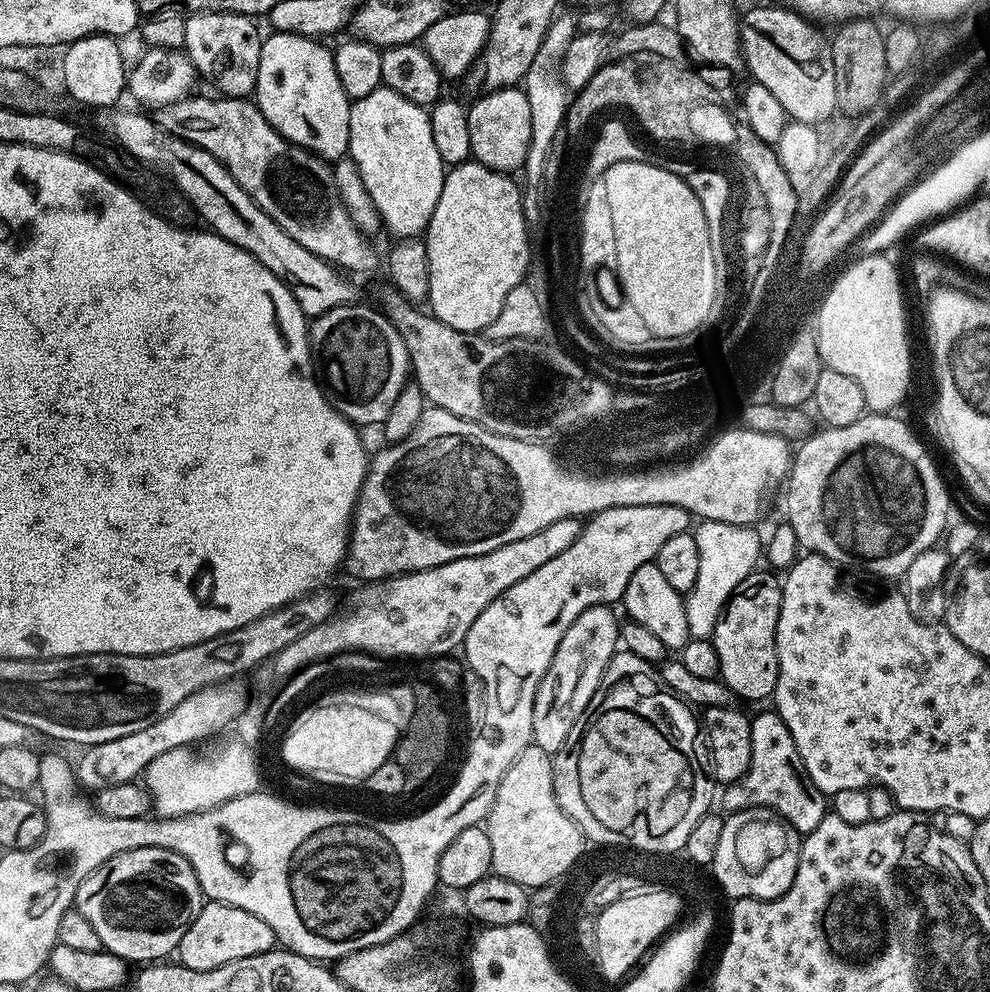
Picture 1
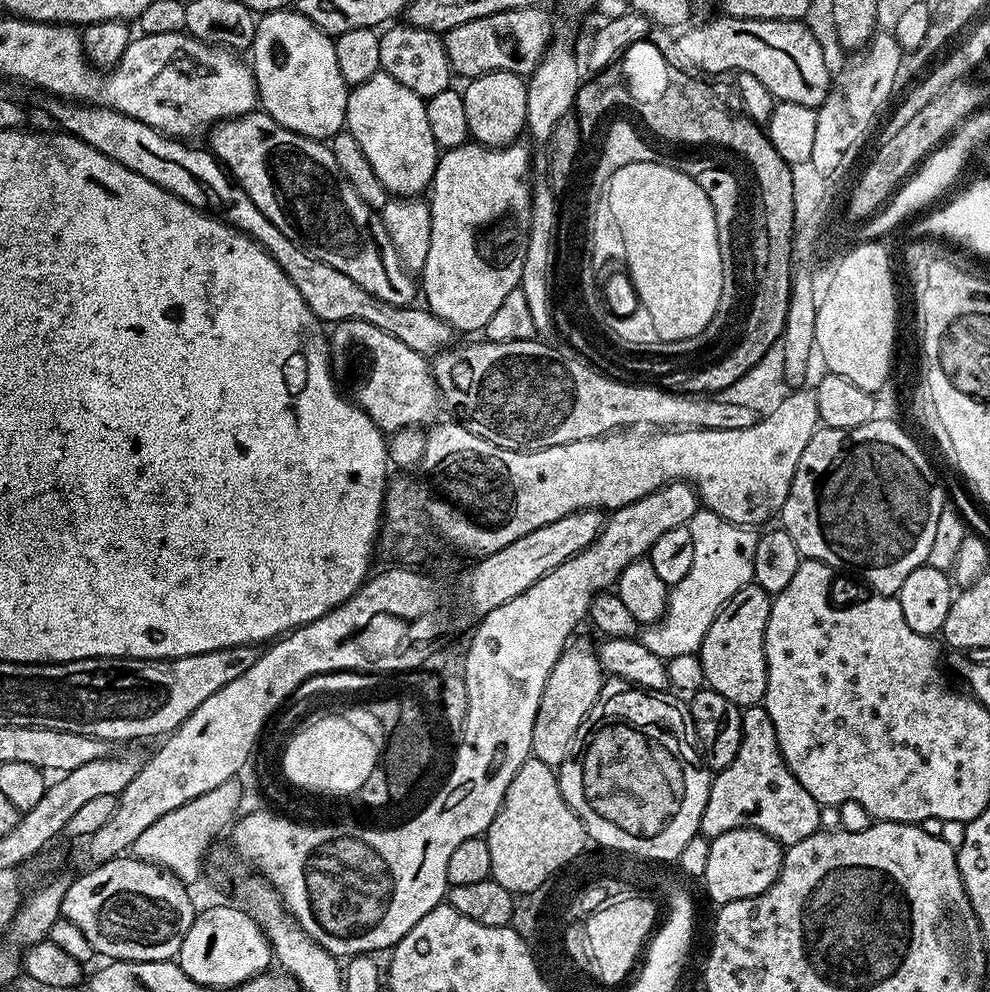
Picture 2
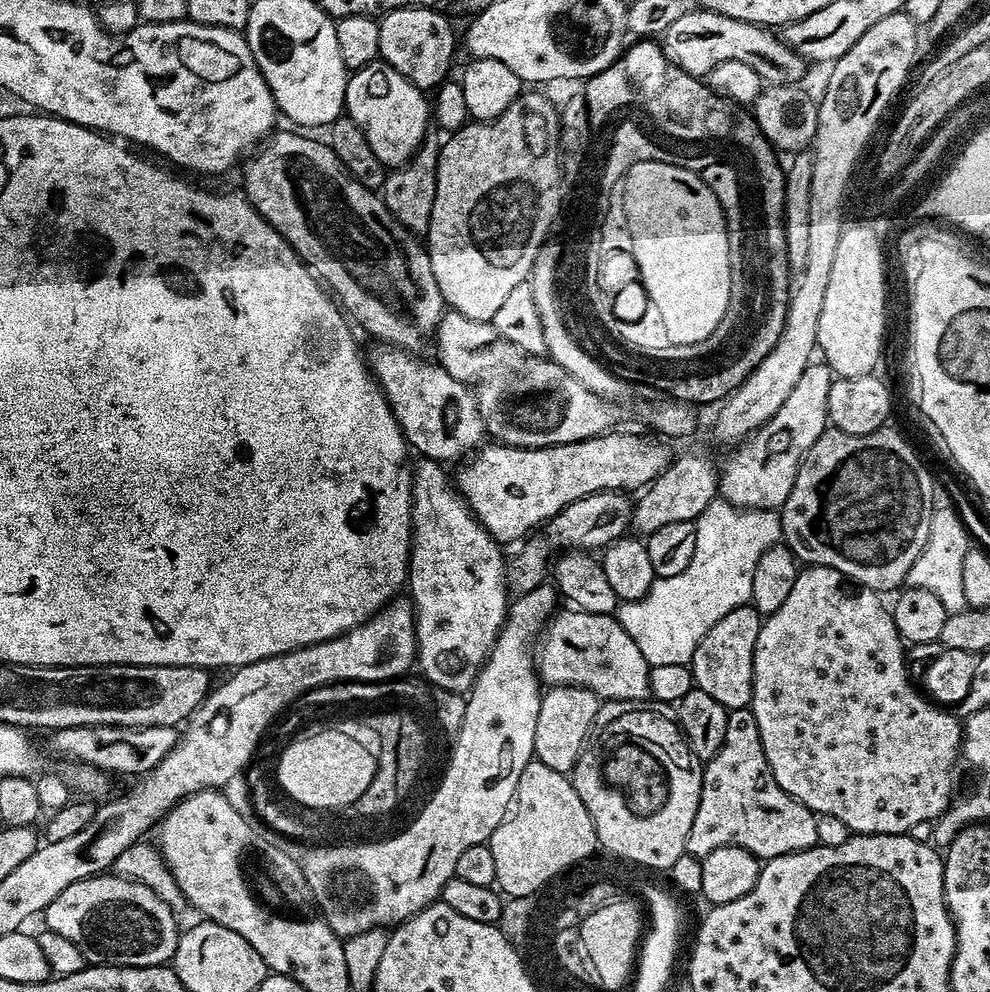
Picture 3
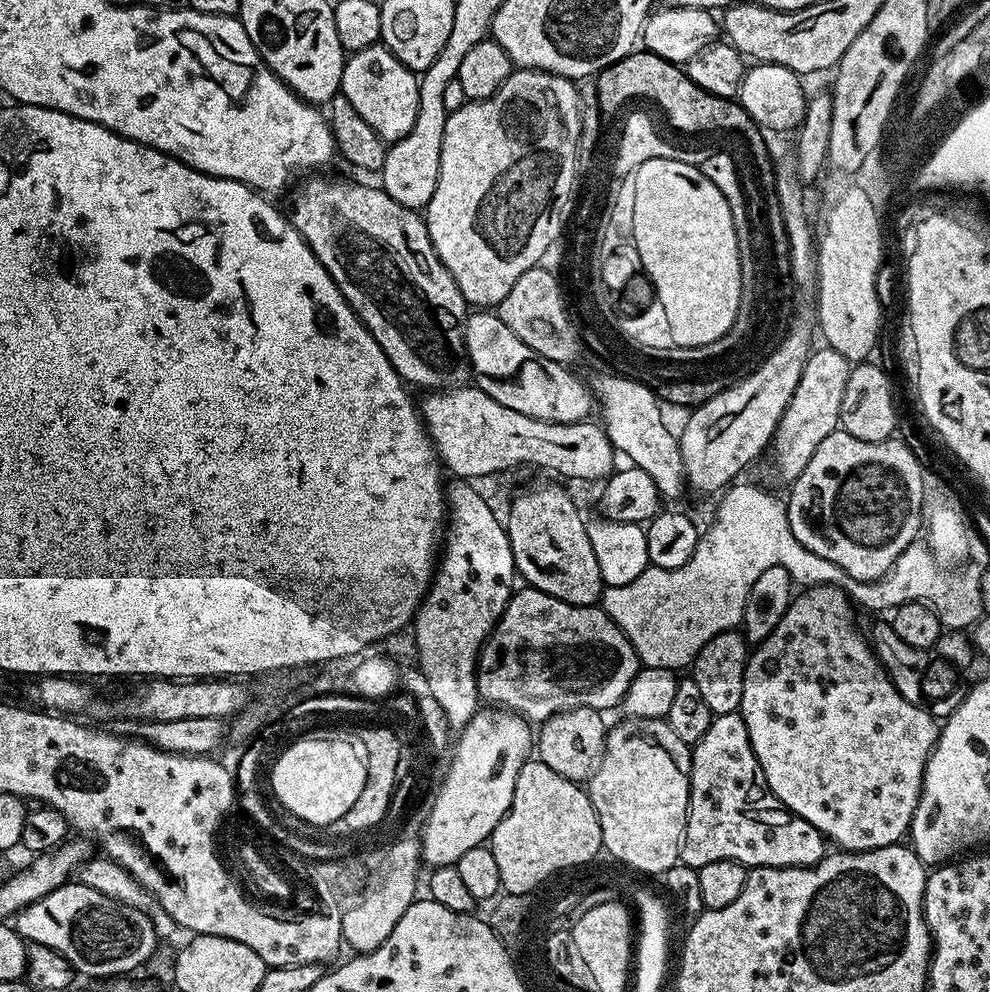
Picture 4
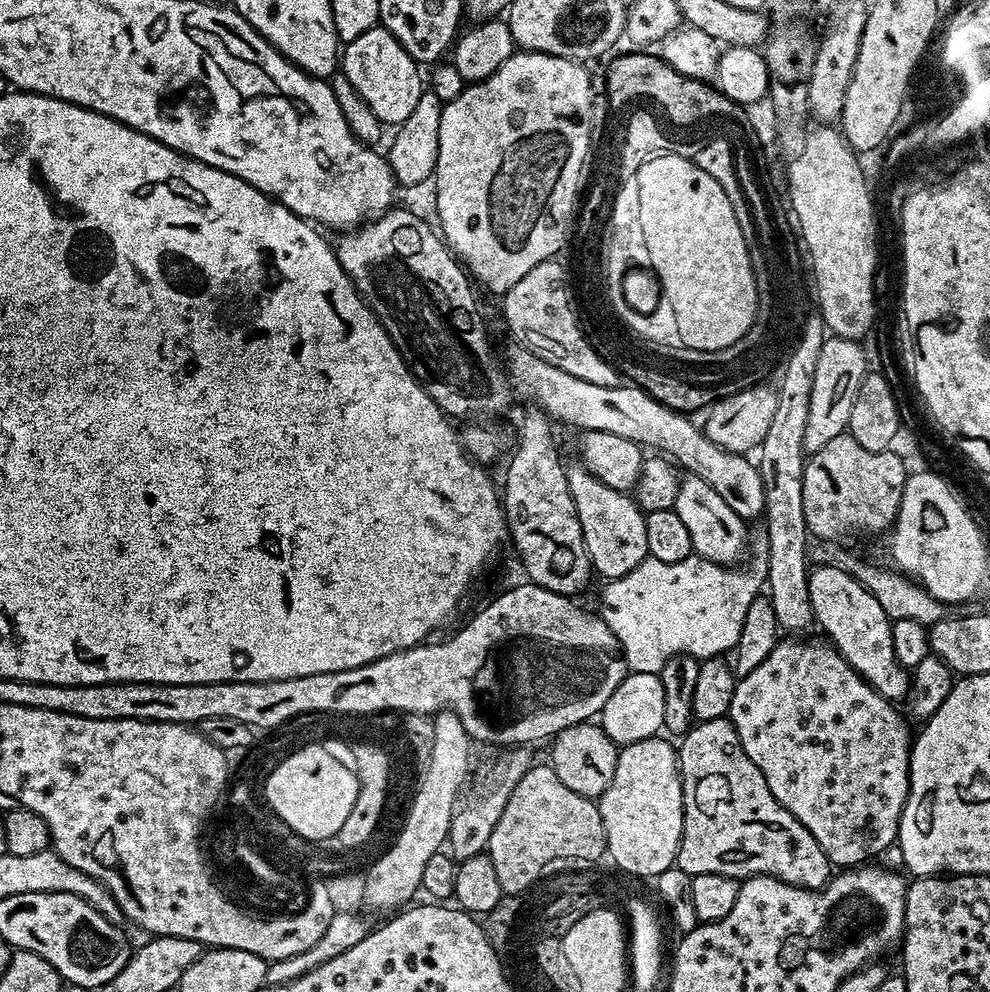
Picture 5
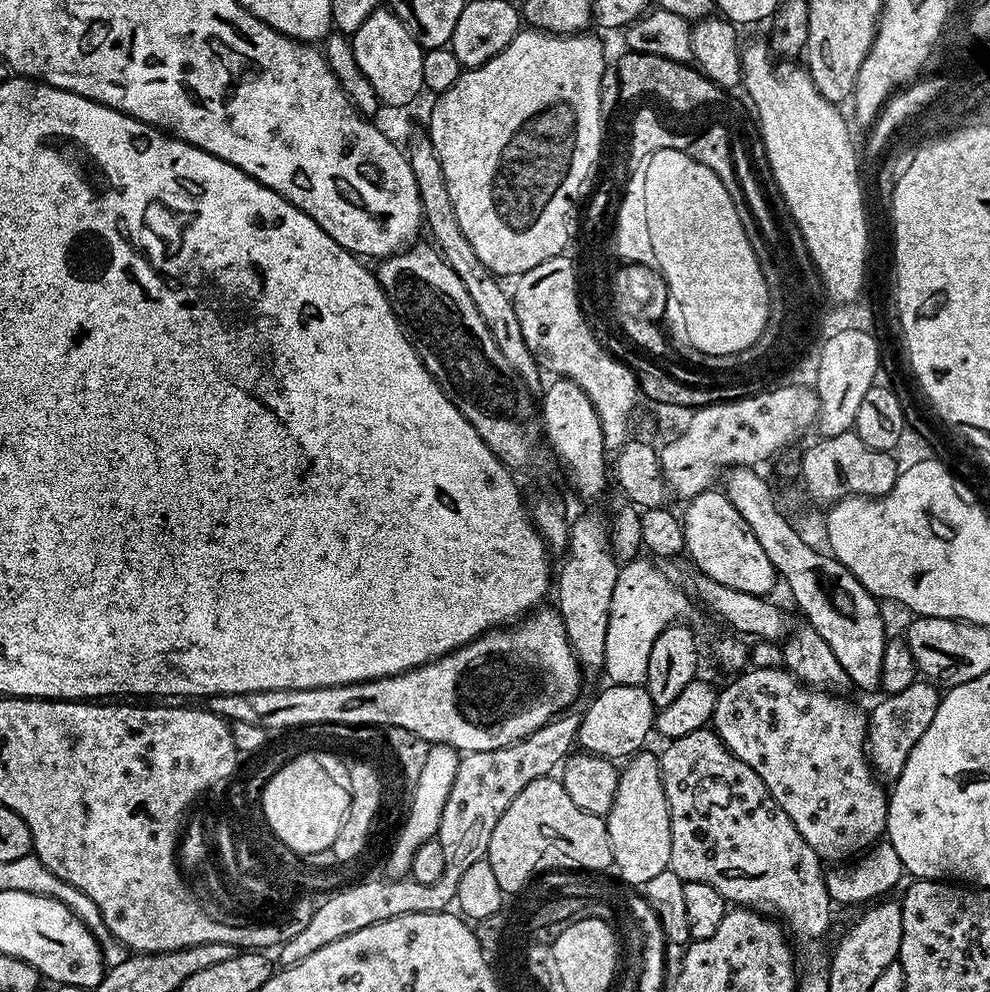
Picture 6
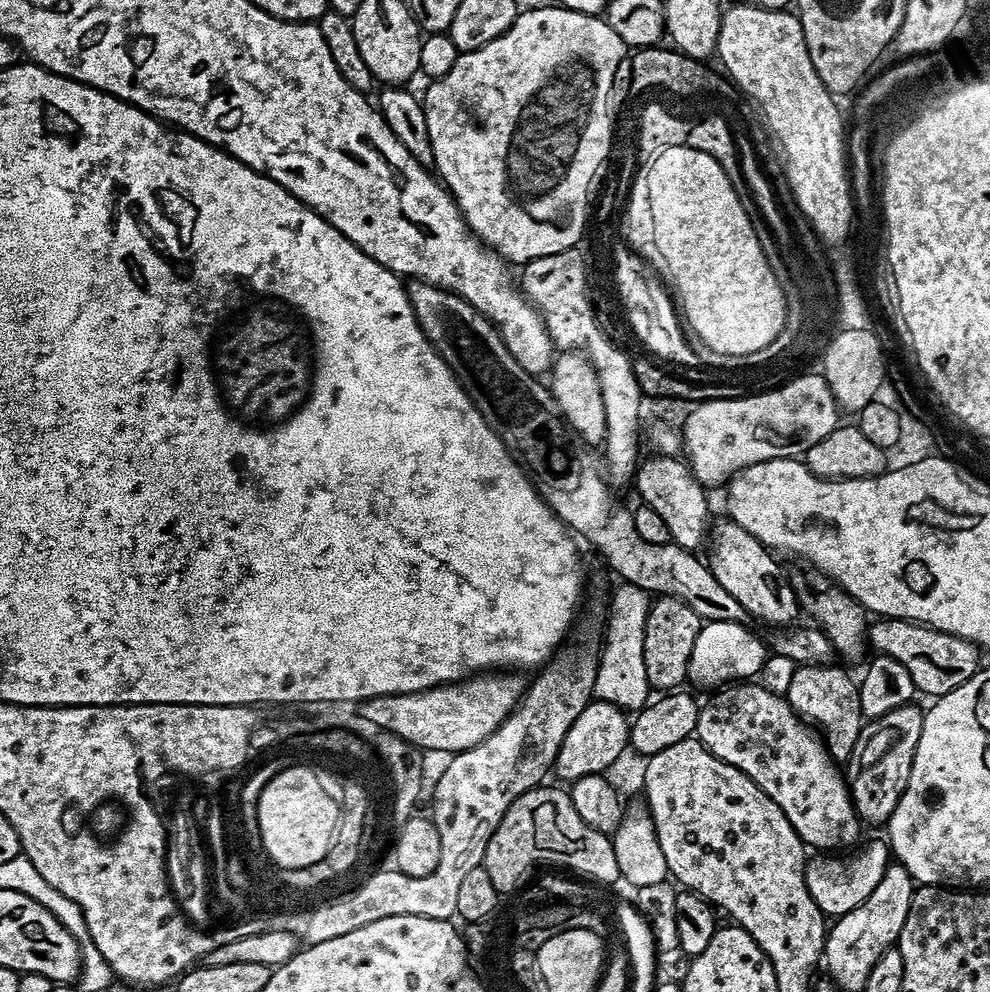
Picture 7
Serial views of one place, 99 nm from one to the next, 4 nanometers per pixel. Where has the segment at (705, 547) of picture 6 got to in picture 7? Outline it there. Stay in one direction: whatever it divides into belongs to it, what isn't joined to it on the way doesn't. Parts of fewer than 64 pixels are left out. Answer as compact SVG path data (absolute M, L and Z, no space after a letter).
M721 518L710 528L710 545L712 553L706 556L706 563L712 569L714 578L722 582L722 586L738 601L744 612L772 626L788 626L793 623L796 615L802 612L802 605L797 599L797 589L792 588L784 568L779 564L777 557L758 542L742 526L733 520Z

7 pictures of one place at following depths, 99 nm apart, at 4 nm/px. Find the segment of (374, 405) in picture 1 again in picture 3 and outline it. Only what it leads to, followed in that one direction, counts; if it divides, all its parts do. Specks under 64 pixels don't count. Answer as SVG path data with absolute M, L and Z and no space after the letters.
M376 342L371 346L373 348L369 352L367 349L366 352L369 373L383 390L388 405L392 407L392 413L401 432L404 433L405 441L411 447L413 444L420 451L421 457L441 462L456 459L459 461L461 458L475 453L485 443L484 420L480 417L473 389L465 381L455 380L445 368L440 367L439 363L432 361L431 364L430 361L424 360L428 358L405 352L404 349L395 348L392 344Z

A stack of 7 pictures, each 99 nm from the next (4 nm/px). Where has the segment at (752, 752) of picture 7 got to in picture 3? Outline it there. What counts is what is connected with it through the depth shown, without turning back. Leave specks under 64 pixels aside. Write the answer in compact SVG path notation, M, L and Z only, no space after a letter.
M813 564L799 569L794 578L794 586L786 597L786 602L778 610L765 615L760 625L758 642L754 646L754 678L752 679L751 709L758 722L758 734L762 734L762 750L766 754L766 762L774 774L774 782L786 794L790 794L798 802L802 802L811 812L821 817L833 816L840 824L845 824L852 834L869 836L870 834L894 834L902 836L911 833L919 824L935 822L948 809L954 799L952 792L952 767L956 764L956 756L962 752L962 724L951 711L933 702L927 695L921 694L912 685L908 677L909 657L906 655L905 641L900 639L898 630L892 621L891 611L886 607L879 595L872 589L857 587L856 592L844 589L846 578L838 570L830 566Z

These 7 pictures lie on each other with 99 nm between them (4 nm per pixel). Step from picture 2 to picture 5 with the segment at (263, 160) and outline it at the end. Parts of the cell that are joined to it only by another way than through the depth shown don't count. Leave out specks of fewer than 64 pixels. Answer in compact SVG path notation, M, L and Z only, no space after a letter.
M393 206L359 228L337 235L340 237L334 240L334 251L342 270L346 270L358 294L370 306L378 322L382 322L386 334L390 334L408 369L423 384L426 394L434 398L438 407L452 418L496 418L514 401L512 386L501 361L499 364L492 357L488 332L484 329L484 320L472 293L474 284L469 273L444 243L441 233L433 225L432 228L422 217Z

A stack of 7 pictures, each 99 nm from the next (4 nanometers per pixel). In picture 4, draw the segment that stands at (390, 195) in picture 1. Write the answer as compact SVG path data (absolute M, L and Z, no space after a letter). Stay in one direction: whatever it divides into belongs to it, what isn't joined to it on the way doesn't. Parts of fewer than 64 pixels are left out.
M378 43L351 53L345 59L340 92L350 98L354 110L374 126L374 134L393 142L406 138L414 126L419 110L419 86L417 73L409 70L383 43Z

